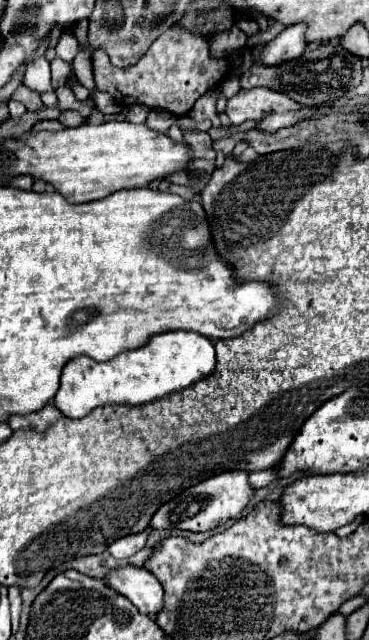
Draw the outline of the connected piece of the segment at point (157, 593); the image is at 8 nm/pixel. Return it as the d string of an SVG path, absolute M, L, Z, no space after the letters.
M125 566L107 572L105 582L115 592L129 598L141 612L153 616L163 606L163 588L159 580L145 568Z

